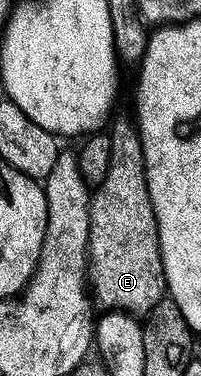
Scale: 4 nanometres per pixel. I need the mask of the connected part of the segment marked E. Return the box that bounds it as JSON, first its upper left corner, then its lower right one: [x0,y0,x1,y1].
[86,116,166,318]

